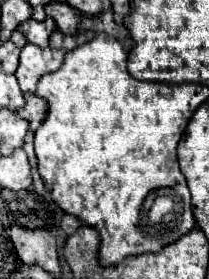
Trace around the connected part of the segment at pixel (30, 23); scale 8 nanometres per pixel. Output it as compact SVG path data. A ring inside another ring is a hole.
M28 19L18 27L18 31L28 39L28 43L34 43L38 47L48 47L48 37L54 29L54 23L48 19L44 23L38 23L34 19Z

